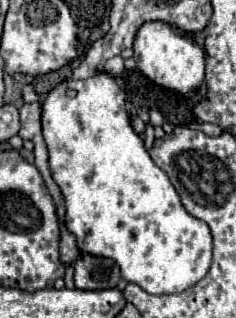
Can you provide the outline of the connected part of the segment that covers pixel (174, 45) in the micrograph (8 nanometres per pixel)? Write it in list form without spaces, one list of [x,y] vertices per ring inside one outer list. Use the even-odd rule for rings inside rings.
[[[144,23],[134,41],[134,61],[138,69],[156,85],[180,93],[182,97],[190,99],[194,91],[202,87],[204,81],[204,51],[196,47],[184,35],[176,35],[176,29],[168,23]]]

